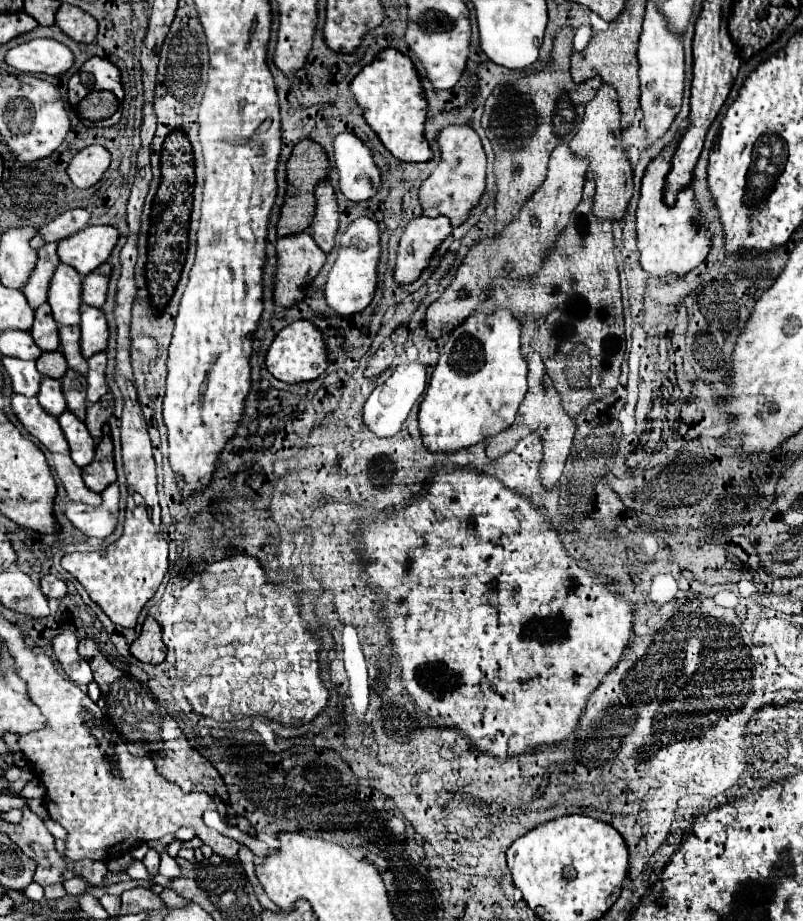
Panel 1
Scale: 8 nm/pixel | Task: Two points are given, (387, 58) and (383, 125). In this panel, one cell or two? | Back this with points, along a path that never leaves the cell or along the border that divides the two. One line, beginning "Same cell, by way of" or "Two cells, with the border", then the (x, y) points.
Same cell, by way of (389, 111)

